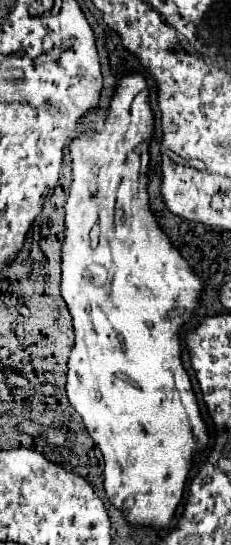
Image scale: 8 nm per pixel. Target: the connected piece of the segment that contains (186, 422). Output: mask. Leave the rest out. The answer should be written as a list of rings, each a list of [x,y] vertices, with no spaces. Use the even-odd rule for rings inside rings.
[[[128,75],[122,77],[118,83],[118,89],[112,97],[112,105],[108,109],[108,117],[106,121],[96,127],[96,131],[88,131],[80,137],[76,137],[70,145],[72,157],[76,163],[72,163],[72,185],[70,185],[70,193],[64,205],[64,243],[62,243],[62,285],[60,285],[60,293],[62,299],[68,305],[68,311],[72,315],[74,321],[74,347],[70,351],[70,359],[68,359],[68,373],[66,373],[66,393],[68,393],[68,401],[70,405],[80,413],[80,417],[84,419],[84,425],[88,429],[88,433],[92,435],[94,443],[102,449],[104,455],[104,489],[106,495],[110,499],[110,503],[118,509],[122,509],[122,513],[126,515],[126,519],[134,525],[152,525],[154,529],[162,529],[166,527],[172,519],[174,519],[174,511],[178,507],[178,503],[182,501],[182,489],[186,485],[188,479],[188,471],[192,467],[192,457],[196,451],[202,451],[208,445],[208,429],[206,423],[202,421],[198,403],[196,403],[196,395],[192,391],[188,373],[182,367],[182,359],[180,359],[180,327],[188,321],[190,315],[186,313],[194,313],[194,309],[198,307],[198,299],[200,293],[204,289],[202,281],[192,273],[190,265],[184,261],[184,257],[174,249],[174,245],[170,243],[168,235],[160,229],[160,225],[156,223],[154,215],[150,213],[150,205],[148,205],[148,193],[146,193],[146,183],[148,183],[148,145],[150,145],[150,137],[154,131],[154,119],[152,119],[152,111],[148,105],[148,87],[146,87],[146,79],[142,75]],[[118,335],[124,337],[126,349],[122,349]]]

